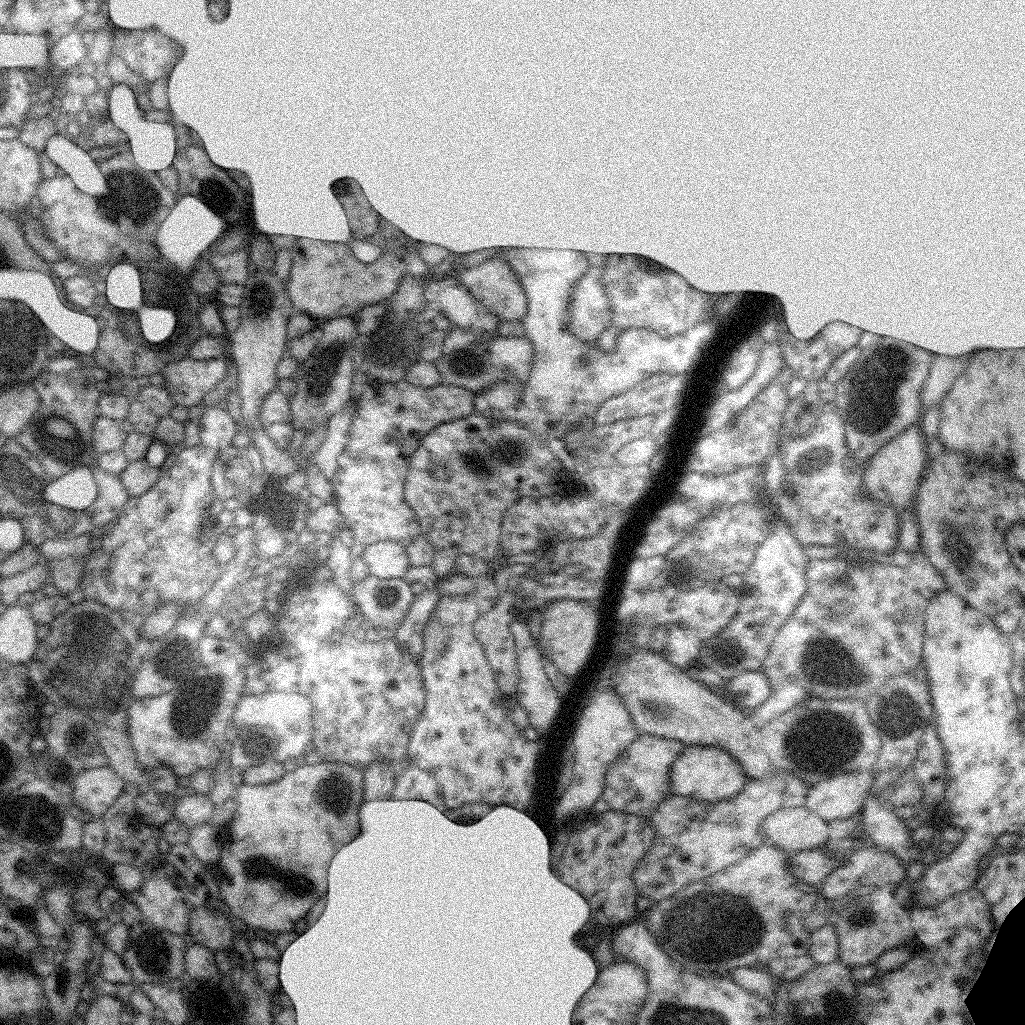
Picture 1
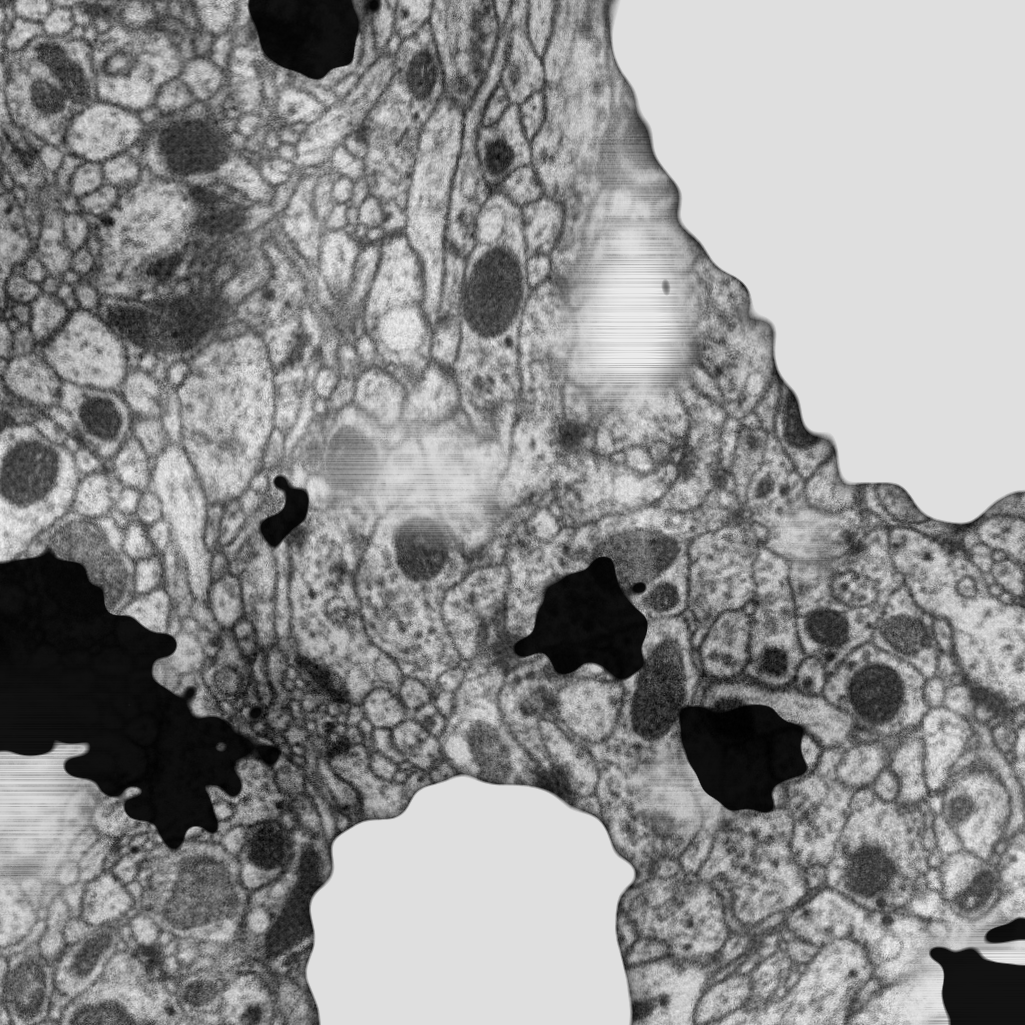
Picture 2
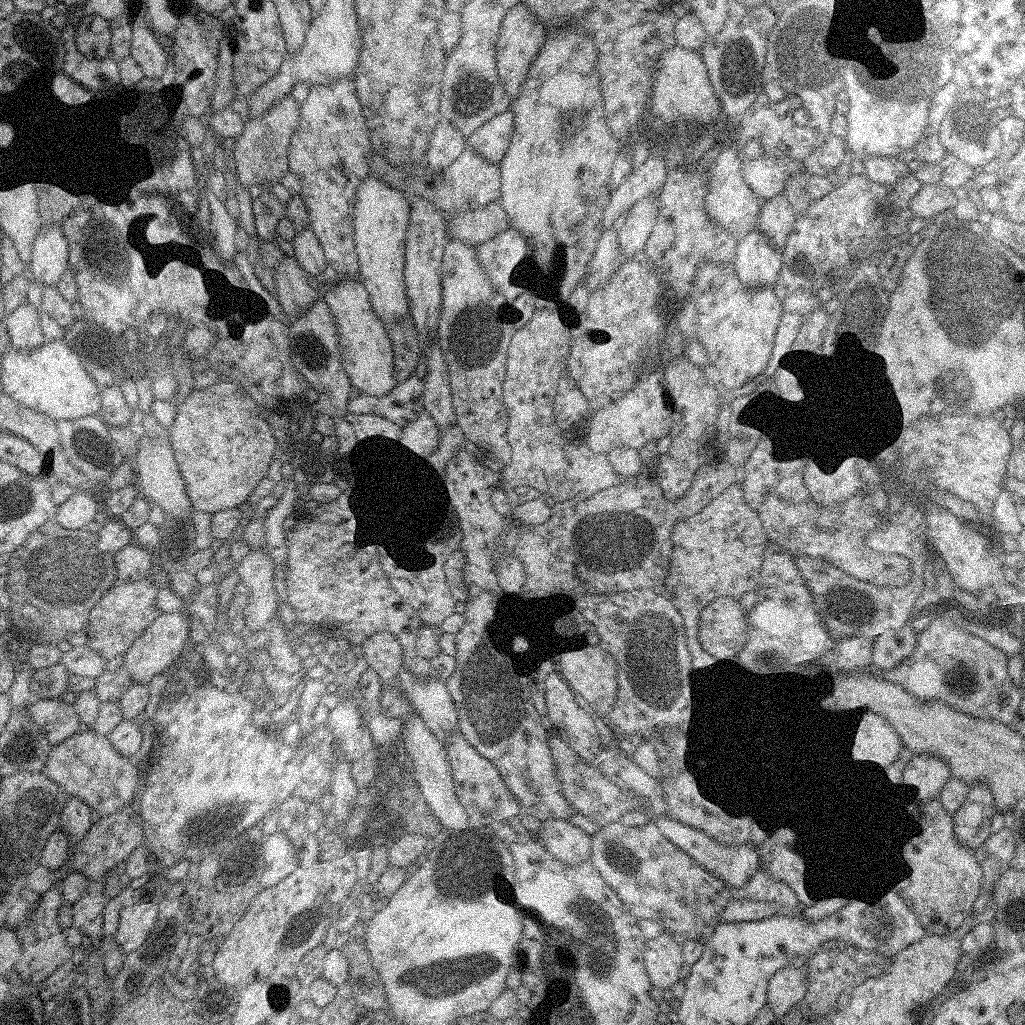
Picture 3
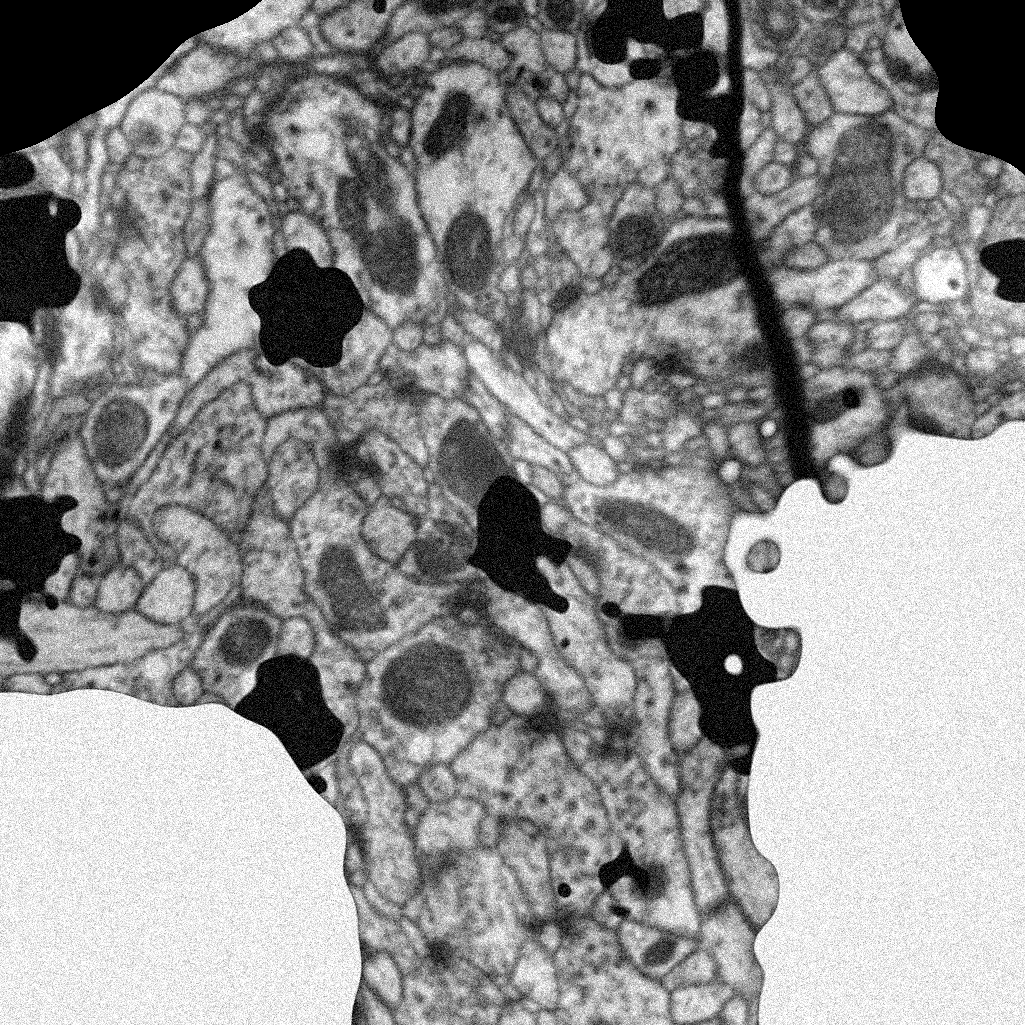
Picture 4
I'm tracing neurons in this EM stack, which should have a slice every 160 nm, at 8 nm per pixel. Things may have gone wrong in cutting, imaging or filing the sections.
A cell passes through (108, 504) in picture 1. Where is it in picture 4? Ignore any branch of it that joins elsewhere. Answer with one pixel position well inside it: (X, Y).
(827, 285)

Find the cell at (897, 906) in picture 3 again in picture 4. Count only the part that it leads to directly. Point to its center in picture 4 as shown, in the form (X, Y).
(121, 430)

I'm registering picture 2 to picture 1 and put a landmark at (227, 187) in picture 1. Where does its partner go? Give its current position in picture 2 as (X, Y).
(98, 401)

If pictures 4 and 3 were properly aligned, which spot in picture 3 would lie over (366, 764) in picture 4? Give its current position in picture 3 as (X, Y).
(689, 498)

